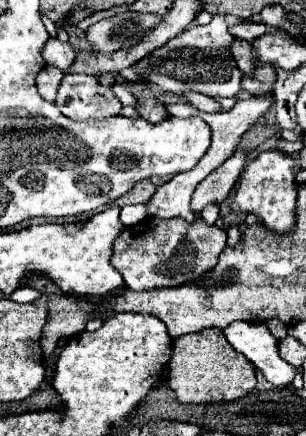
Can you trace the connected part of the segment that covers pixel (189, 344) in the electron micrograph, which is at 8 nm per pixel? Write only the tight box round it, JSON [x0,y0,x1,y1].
[168,329,256,403]

